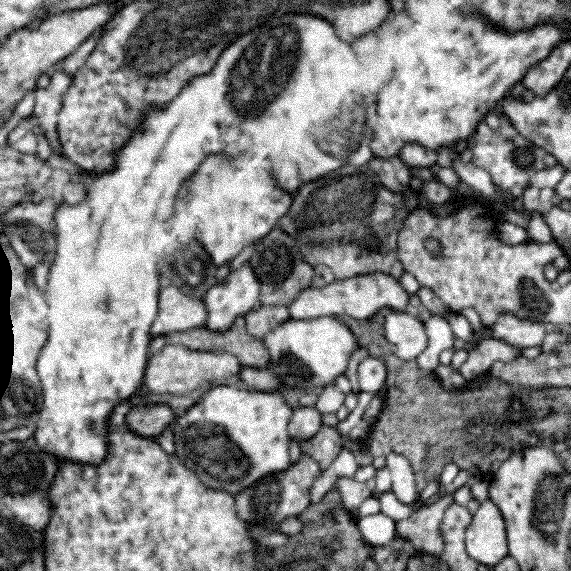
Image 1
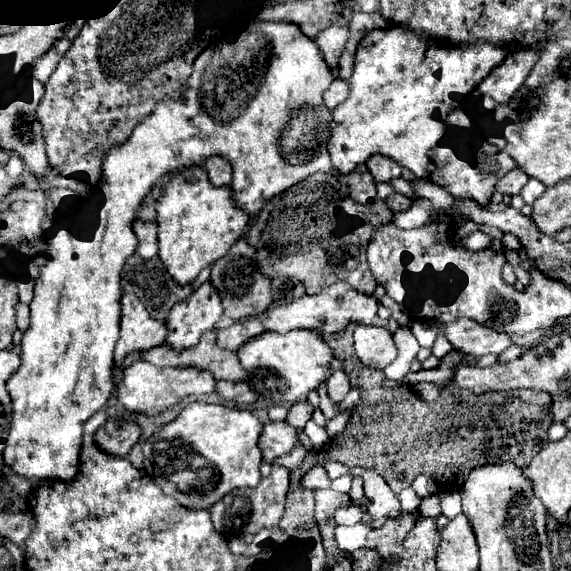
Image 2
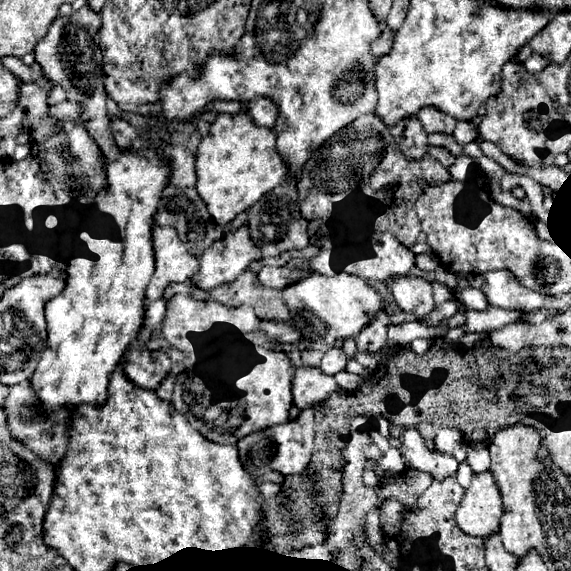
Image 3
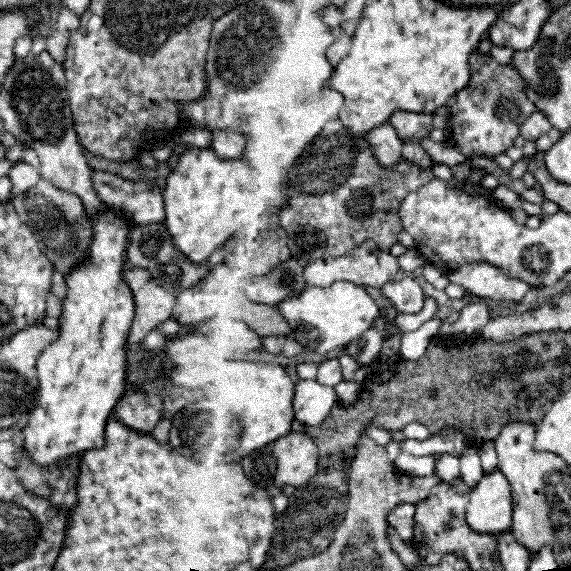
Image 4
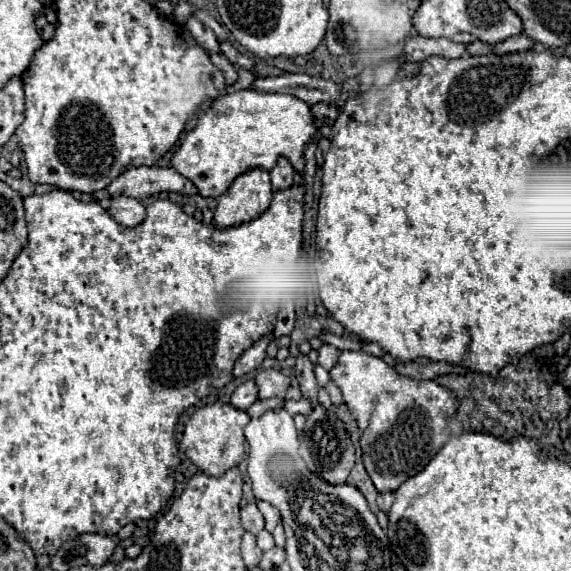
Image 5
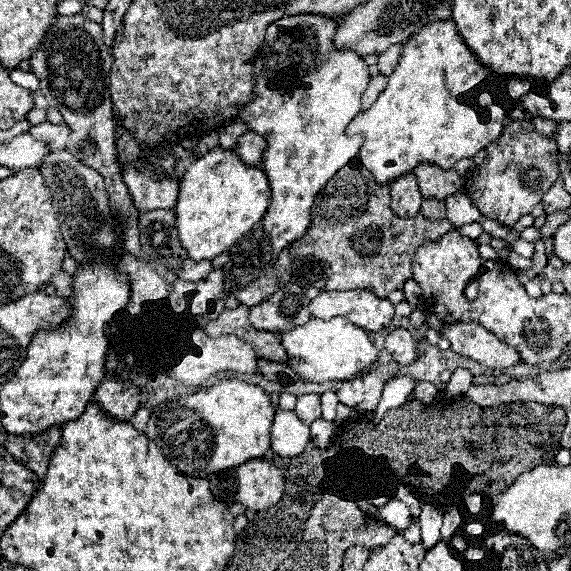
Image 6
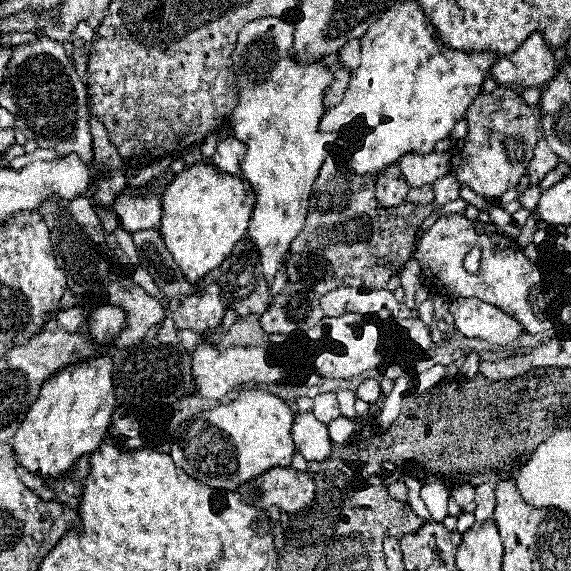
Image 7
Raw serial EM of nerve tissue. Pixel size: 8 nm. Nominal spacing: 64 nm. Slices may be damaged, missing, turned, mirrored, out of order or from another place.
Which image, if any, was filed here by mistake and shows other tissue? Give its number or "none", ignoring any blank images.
5

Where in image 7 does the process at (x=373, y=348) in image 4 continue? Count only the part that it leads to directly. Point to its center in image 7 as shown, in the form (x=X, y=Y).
(x=369, y=390)

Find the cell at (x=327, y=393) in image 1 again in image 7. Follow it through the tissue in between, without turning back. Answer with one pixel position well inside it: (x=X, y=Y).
(x=326, y=407)

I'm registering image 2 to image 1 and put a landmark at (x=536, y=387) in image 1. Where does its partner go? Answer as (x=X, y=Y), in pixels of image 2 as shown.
(x=504, y=392)

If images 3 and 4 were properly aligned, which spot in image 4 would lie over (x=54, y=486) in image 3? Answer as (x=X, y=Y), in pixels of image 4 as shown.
(x=60, y=534)

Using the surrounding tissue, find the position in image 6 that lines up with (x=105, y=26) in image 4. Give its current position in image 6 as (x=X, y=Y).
(x=156, y=8)

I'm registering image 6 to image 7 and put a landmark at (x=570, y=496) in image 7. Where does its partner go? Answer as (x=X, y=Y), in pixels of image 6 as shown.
(x=538, y=533)

